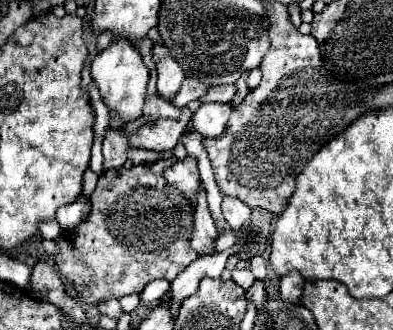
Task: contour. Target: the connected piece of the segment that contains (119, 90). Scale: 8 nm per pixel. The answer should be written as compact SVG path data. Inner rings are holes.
M112 42L106 50L102 50L94 60L92 60L92 80L108 106L110 120L118 118L122 124L136 120L142 116L142 106L146 100L146 82L148 82L148 68L142 62L140 52L130 46L130 42Z

